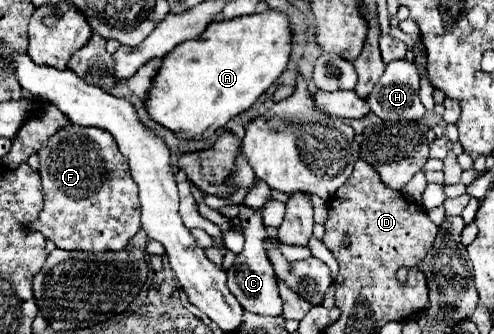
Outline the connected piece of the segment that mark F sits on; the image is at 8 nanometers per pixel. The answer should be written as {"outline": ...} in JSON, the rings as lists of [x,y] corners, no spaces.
{"outline":[[[70,124],[48,140],[46,148],[38,152],[38,158],[44,208],[38,220],[32,224],[32,230],[42,232],[62,250],[84,250],[94,254],[108,250],[124,250],[128,240],[140,228],[140,200],[138,186],[128,172],[128,160],[120,154],[112,136],[108,136],[108,132],[100,128],[84,128]]]}

